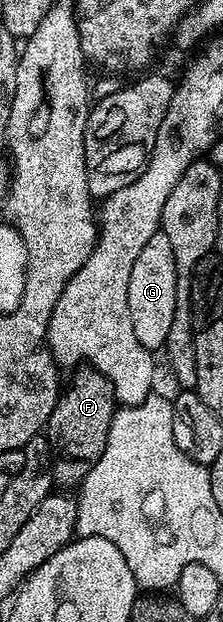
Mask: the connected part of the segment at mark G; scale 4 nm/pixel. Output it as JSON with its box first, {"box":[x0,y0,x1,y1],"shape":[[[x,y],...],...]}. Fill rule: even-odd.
{"box":[128,230,176,353],"shape":[[[161,230],[148,238],[132,265],[132,275],[128,278],[128,314],[132,314],[132,330],[140,346],[153,353],[165,349],[168,329],[172,318],[176,318],[176,254],[172,254],[168,234]]]}

